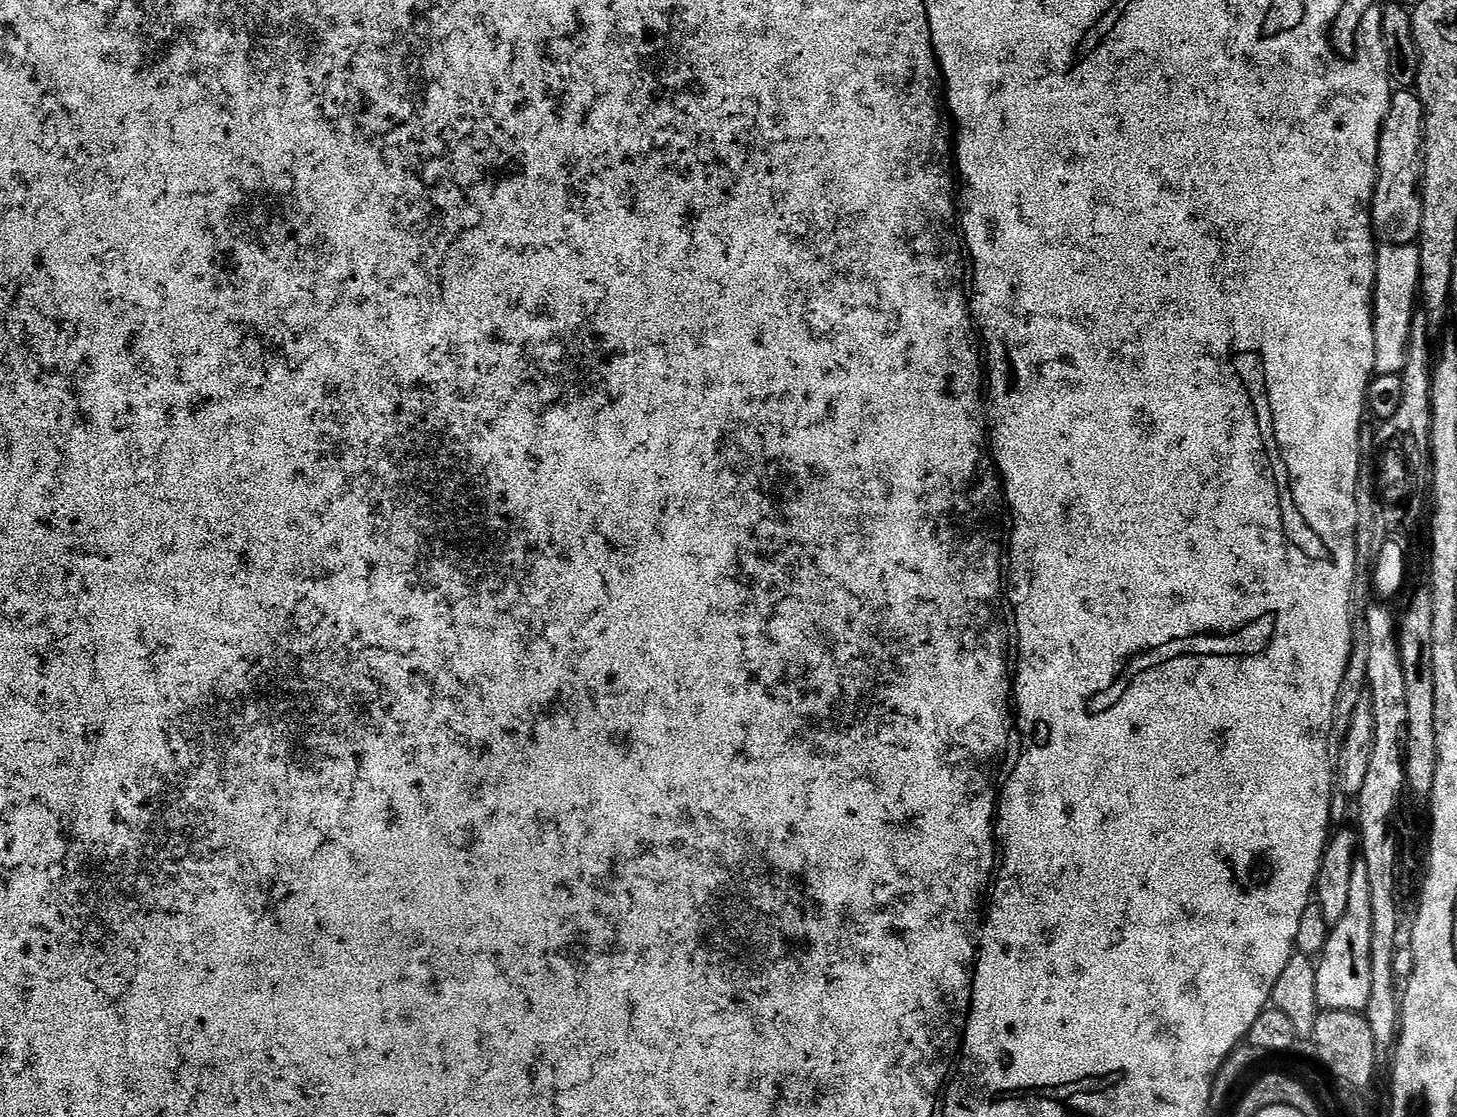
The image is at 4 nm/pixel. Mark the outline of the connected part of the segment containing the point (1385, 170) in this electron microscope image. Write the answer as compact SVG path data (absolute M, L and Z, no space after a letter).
M1397 89L1380 131L1376 186L1369 208L1373 235L1381 243L1408 245L1419 239L1422 220L1419 182L1423 171L1423 119L1420 97L1415 91Z

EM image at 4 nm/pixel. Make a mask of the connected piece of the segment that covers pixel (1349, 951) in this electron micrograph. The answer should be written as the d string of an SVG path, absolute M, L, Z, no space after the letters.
M1356 862L1353 866L1353 876L1350 878L1350 898L1347 899L1346 914L1330 928L1328 940L1316 964L1316 1002L1321 1009L1358 1013L1363 1013L1367 1009L1372 981L1370 952L1370 889L1366 878L1366 866L1364 863Z

